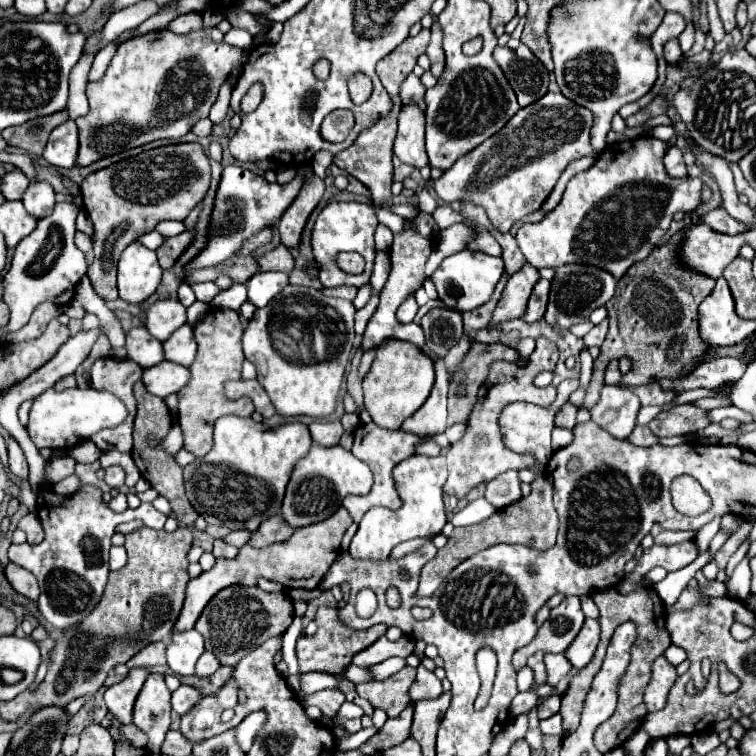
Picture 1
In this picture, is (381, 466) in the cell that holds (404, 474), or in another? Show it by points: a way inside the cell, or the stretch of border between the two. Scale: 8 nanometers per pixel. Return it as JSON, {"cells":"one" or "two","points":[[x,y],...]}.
{"cells":"two","points":[[363,518],[364,514],[373,507],[384,507],[390,510],[399,510],[402,507],[403,502],[395,485],[393,469],[405,459],[417,455]]}

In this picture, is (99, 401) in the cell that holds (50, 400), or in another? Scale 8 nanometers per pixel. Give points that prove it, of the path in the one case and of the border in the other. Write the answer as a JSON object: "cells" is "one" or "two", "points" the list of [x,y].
{"cells":"one","points":[[56,407]]}

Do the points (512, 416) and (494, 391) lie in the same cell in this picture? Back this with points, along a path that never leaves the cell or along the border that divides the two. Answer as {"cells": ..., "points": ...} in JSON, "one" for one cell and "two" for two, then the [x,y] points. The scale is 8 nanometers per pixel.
{"cells":"two","points":[[540,406],[526,402],[508,404],[501,413],[499,425],[502,429],[504,442],[510,450],[533,457],[535,461],[545,465]]}

